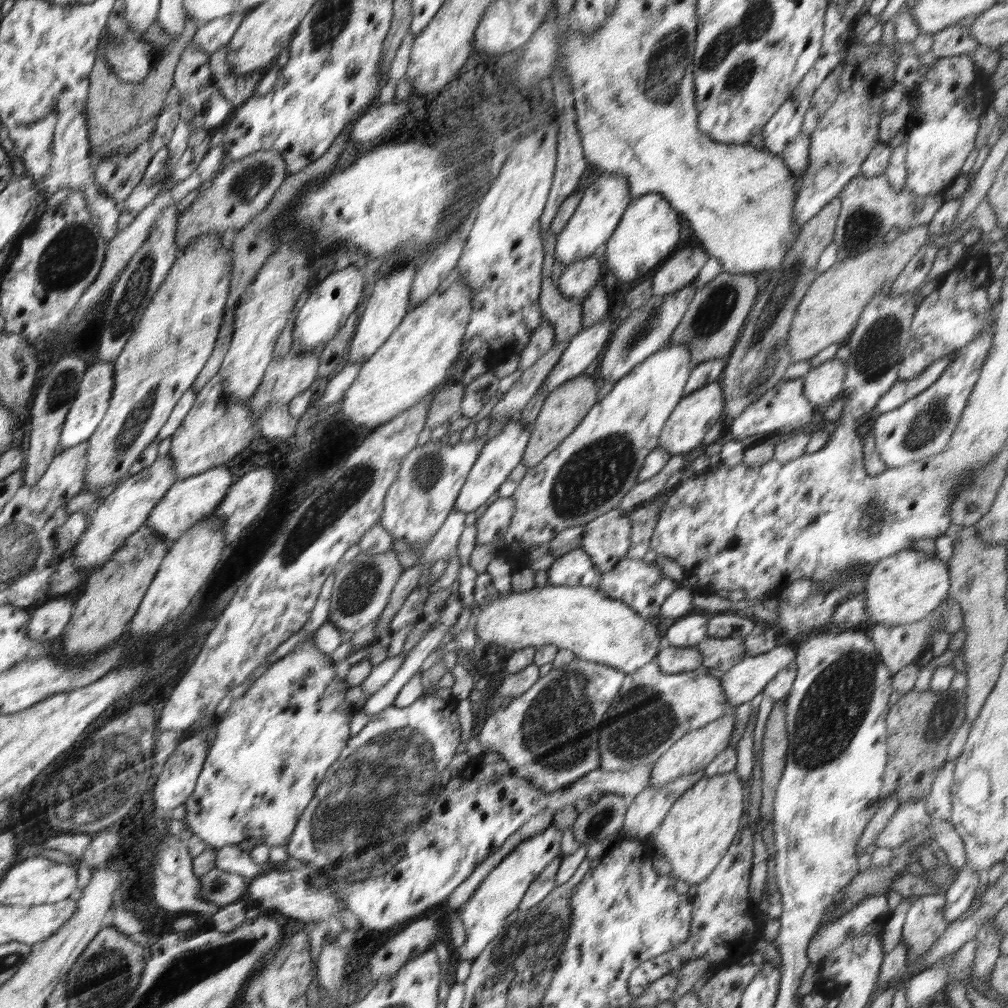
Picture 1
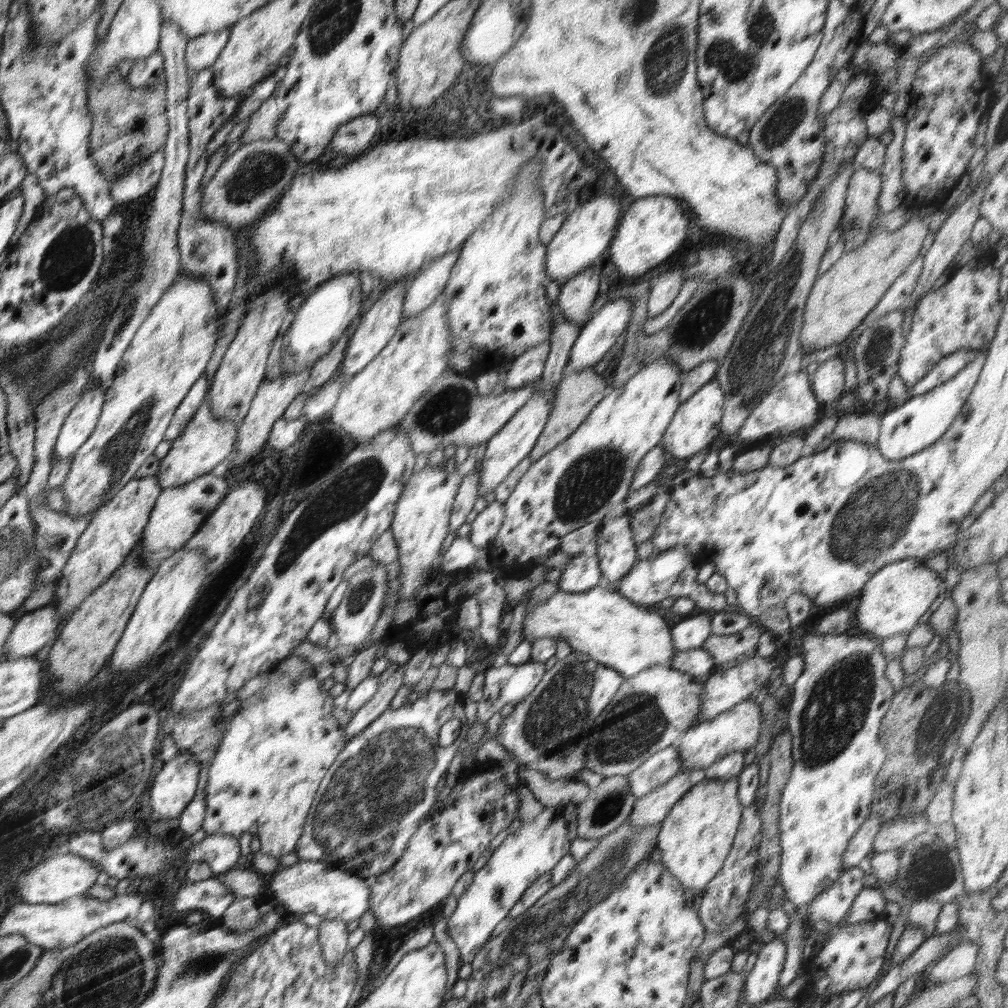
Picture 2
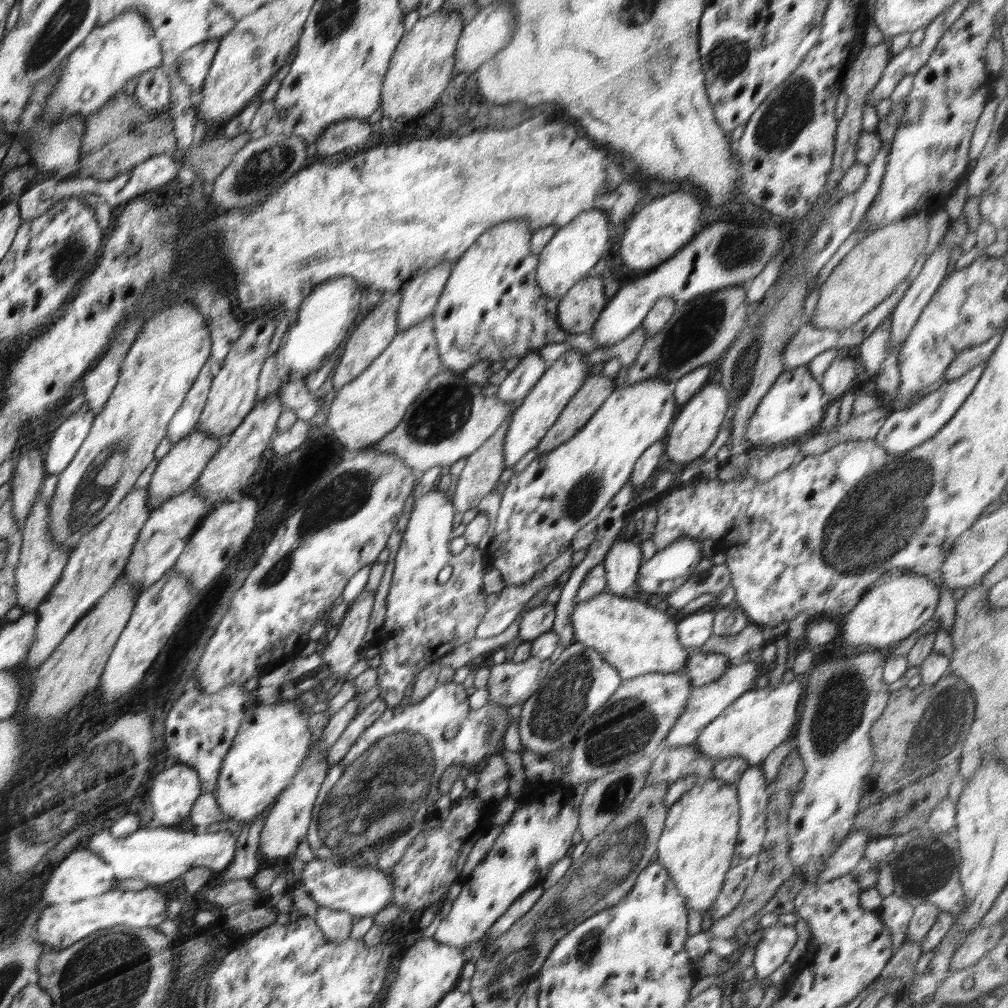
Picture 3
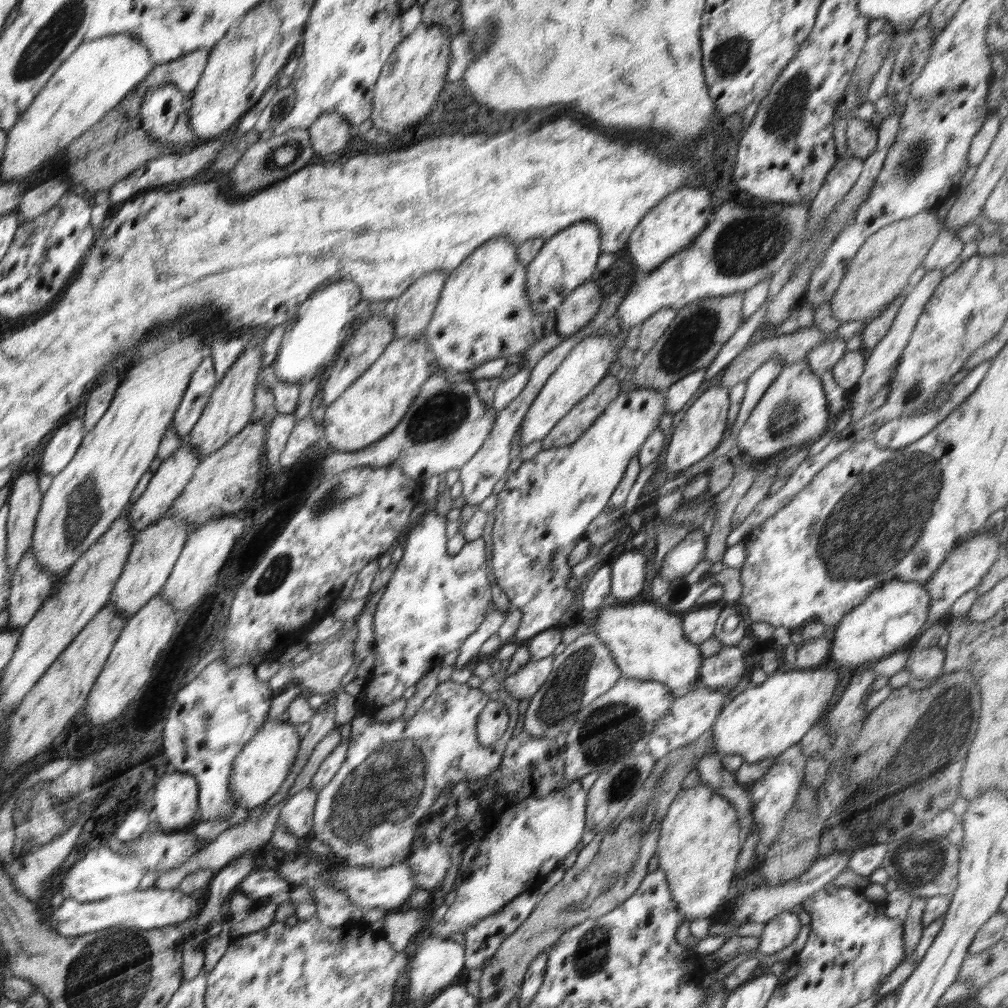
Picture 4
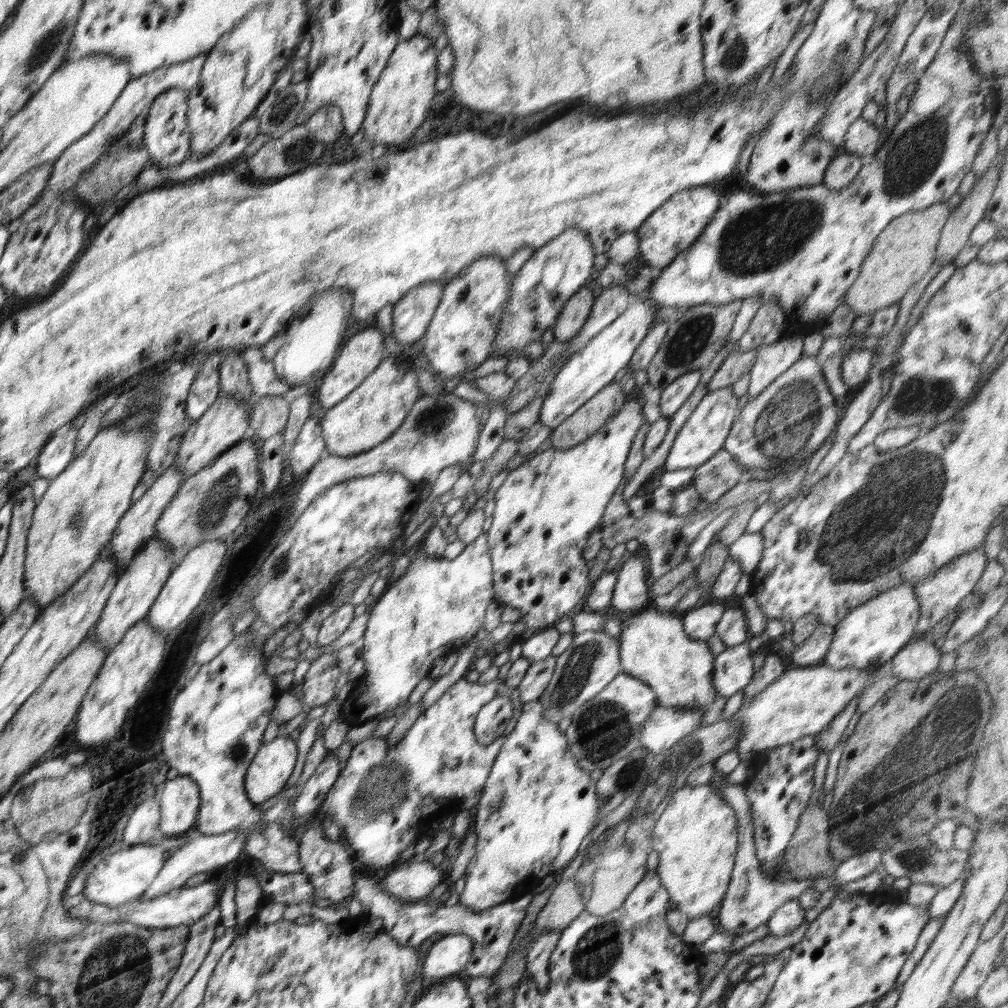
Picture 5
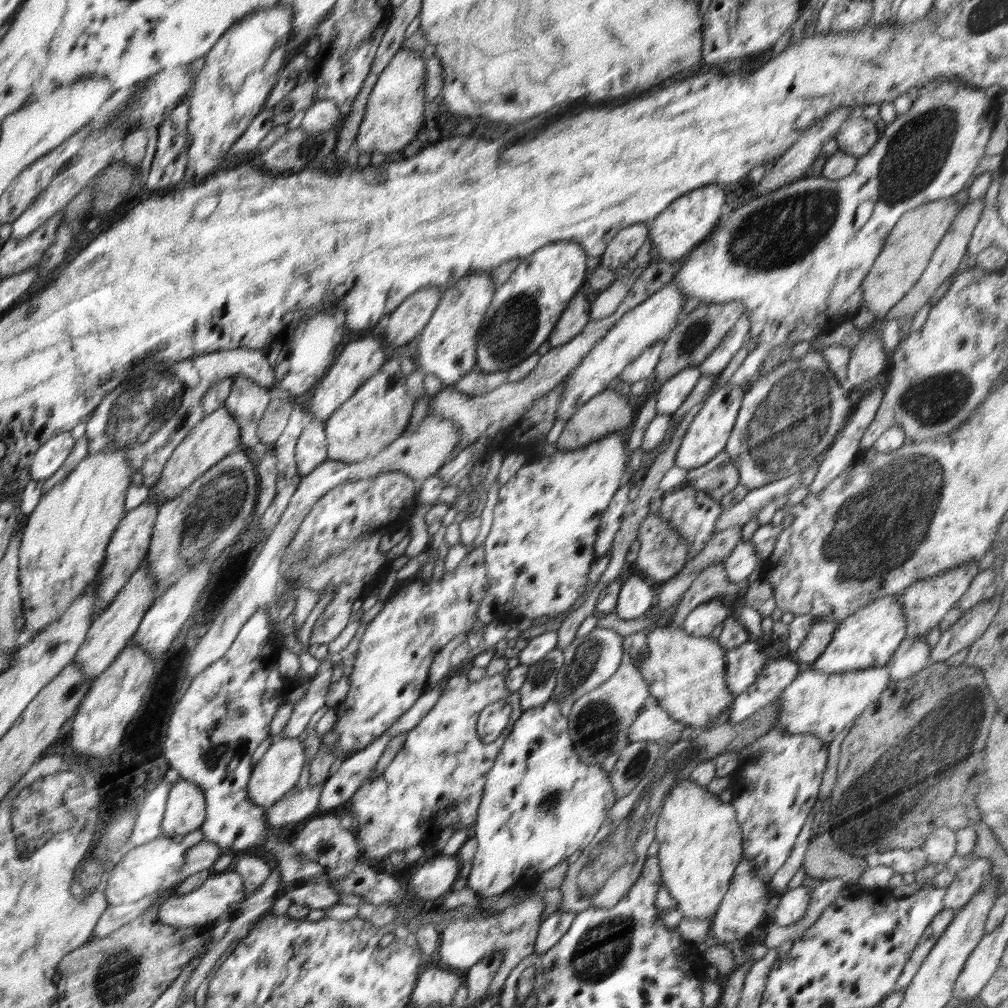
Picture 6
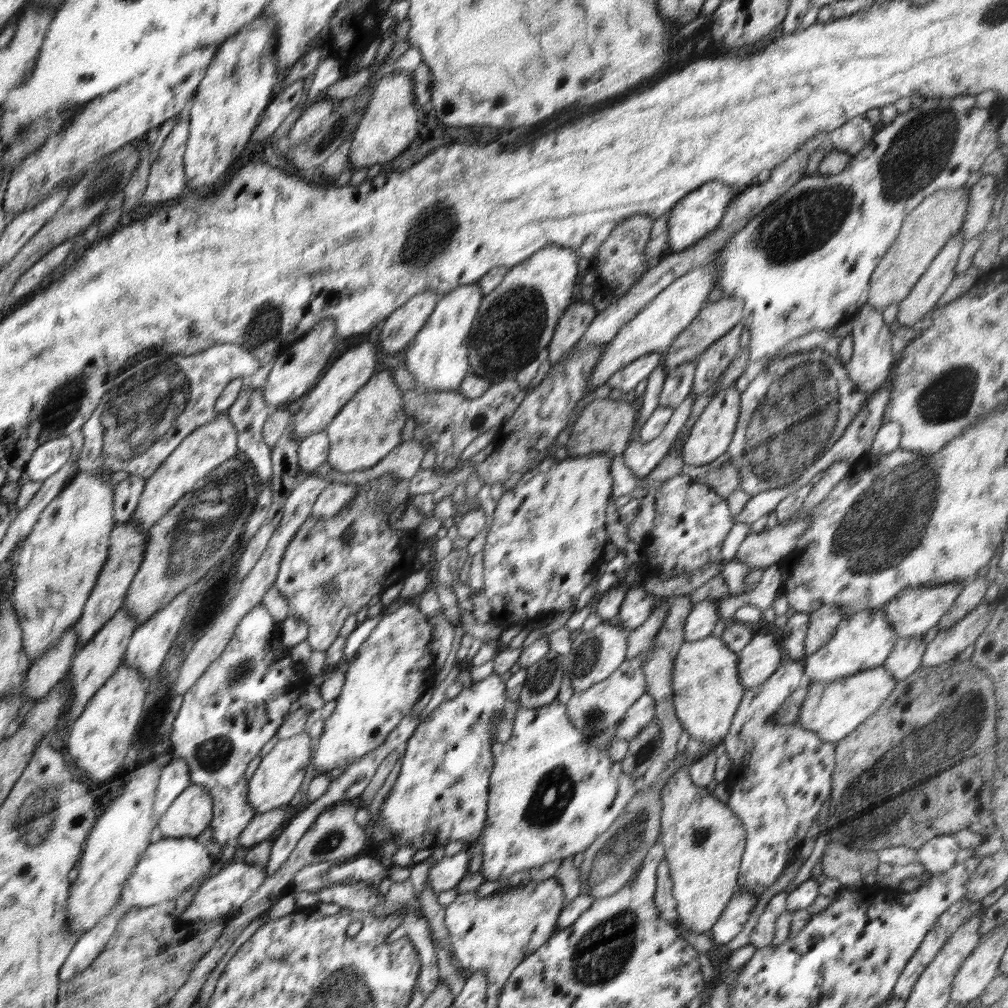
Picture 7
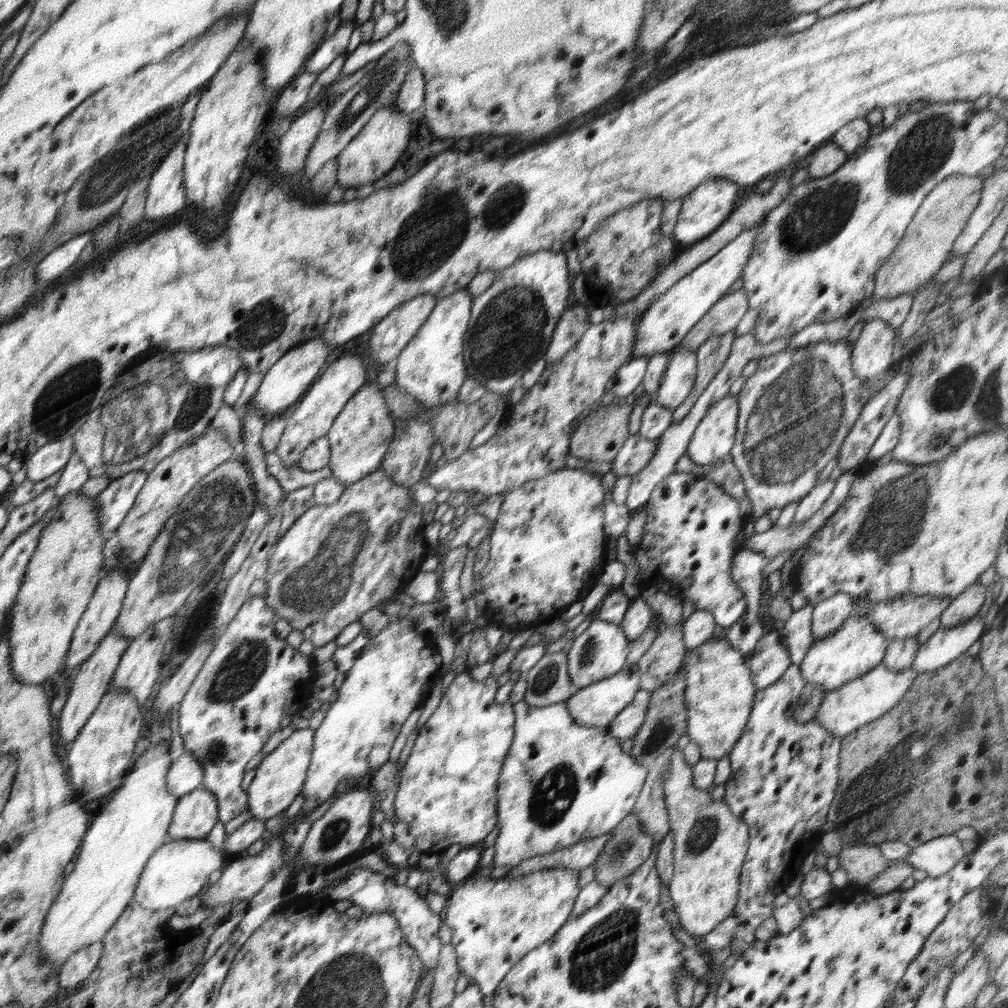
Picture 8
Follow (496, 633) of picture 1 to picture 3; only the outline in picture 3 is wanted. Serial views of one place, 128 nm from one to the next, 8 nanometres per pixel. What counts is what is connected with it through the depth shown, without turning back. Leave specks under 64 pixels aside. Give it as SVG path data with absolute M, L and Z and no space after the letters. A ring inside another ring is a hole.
M606 590L584 602L575 602L570 620L575 642L580 642L588 648L602 654L604 661L619 673L622 681L631 680L636 676L648 674L677 674L685 672L691 650L684 648L677 637L677 624L665 613L662 606L647 606L644 602L627 599Z

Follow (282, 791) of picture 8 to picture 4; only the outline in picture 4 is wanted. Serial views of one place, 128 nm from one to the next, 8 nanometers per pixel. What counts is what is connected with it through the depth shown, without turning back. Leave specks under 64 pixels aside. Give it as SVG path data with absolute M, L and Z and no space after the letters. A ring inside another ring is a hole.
M280 720L267 721L260 732L252 736L240 754L232 763L231 776L229 780L230 794L236 798L236 808L253 809L264 805L273 795L276 795L282 782L294 766L296 754L300 746L295 726L288 721Z

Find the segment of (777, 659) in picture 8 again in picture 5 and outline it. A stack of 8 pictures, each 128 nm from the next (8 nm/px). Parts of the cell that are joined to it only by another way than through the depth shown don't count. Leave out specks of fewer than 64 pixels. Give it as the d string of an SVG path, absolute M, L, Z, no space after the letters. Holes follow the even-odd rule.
M748 641L726 647L715 656L714 689L720 697L732 697L750 684L754 672L754 660Z

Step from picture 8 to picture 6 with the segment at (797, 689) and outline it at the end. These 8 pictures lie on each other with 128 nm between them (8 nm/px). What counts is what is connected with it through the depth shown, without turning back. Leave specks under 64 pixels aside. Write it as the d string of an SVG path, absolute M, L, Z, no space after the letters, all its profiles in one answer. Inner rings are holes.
M788 658L770 660L762 668L756 682L734 698L731 704L730 724L742 724L754 712L758 712L763 706L773 704L782 696L782 692L800 674L798 662L792 661L795 661L794 658L793 660ZM772 730L744 747L742 754L739 754L739 758L744 758L744 760L750 758L754 762L748 762L748 766L744 766L744 778L740 776L740 780L738 780L738 782L744 784L742 786L744 790L734 800L731 800L730 804L736 811L735 819L741 829L743 854L751 860L755 873L762 880L769 882L770 878L790 855L806 817L819 800L818 793L822 773L826 768L828 758L828 743L809 733L792 735L791 733Z

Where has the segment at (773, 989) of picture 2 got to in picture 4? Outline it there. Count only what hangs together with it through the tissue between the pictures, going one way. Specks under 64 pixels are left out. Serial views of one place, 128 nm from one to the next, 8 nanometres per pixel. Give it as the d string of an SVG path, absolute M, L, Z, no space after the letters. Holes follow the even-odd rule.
M792 909L781 911L765 923L757 952L761 956L780 952L794 942L801 928L796 912Z

